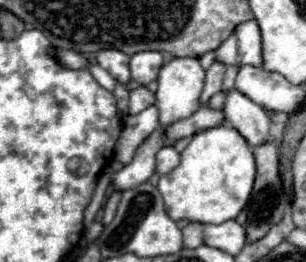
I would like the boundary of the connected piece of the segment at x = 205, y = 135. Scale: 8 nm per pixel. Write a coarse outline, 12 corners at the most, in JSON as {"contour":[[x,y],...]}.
{"contour":[[232,126],[194,134],[158,178],[168,216],[236,218],[256,176]]}

